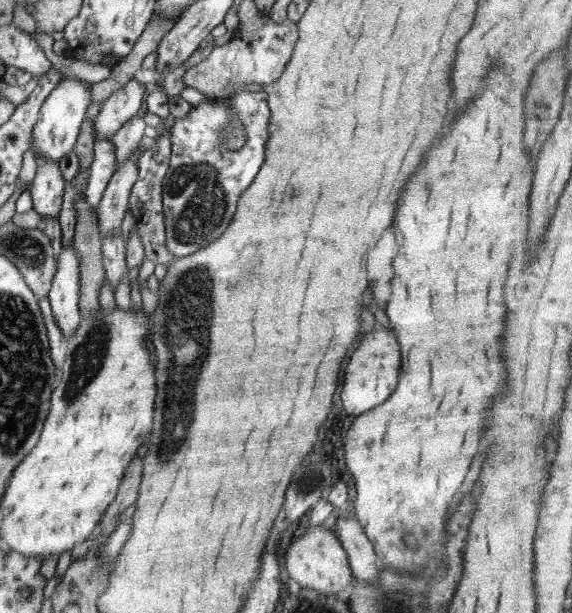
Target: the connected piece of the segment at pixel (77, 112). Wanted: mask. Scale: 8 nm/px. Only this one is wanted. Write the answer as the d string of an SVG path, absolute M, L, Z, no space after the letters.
M61 80L41 106L37 123L32 130L32 152L47 161L59 164L74 150L80 128L90 105L91 84L76 80Z

